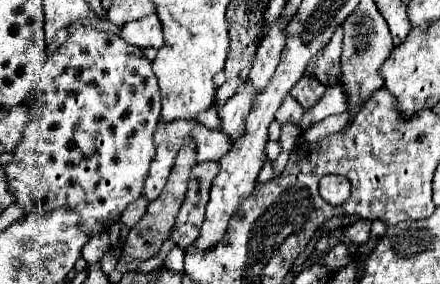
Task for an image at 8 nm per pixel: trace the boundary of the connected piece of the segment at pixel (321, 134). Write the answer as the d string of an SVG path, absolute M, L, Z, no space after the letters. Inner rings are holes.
M344 112L344 114L336 114L336 116L328 116L328 118L324 118L322 122L314 124L308 132L304 132L302 138L304 138L306 142L322 140L322 138L326 138L326 136L330 136L330 134L342 132L342 128L344 128L346 124L348 124L348 114L346 114L346 112Z

